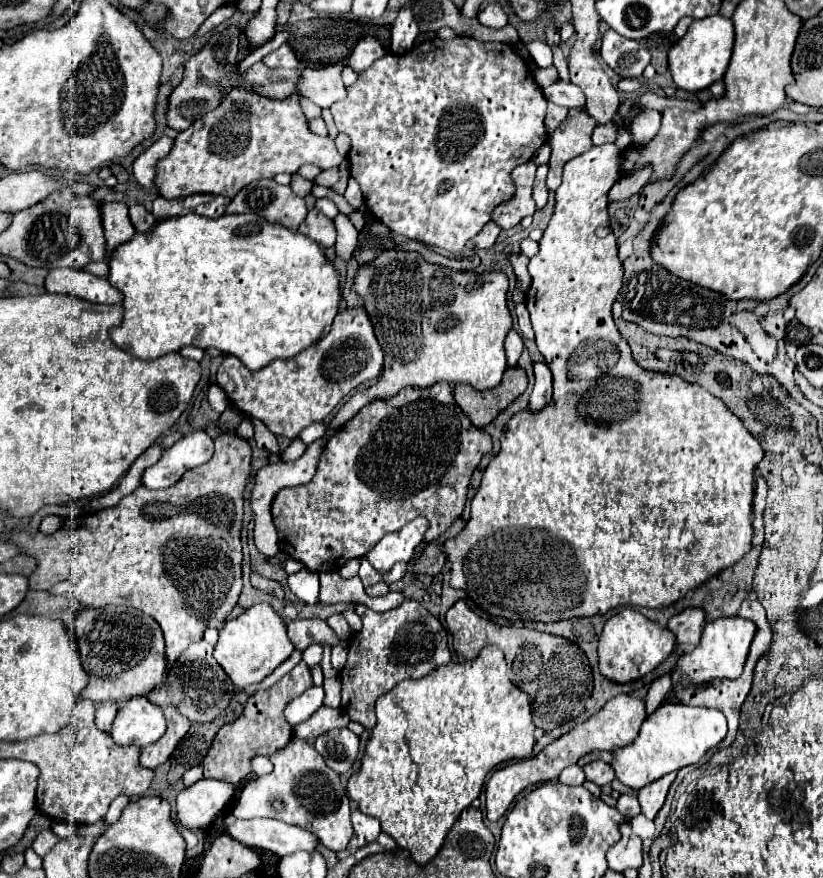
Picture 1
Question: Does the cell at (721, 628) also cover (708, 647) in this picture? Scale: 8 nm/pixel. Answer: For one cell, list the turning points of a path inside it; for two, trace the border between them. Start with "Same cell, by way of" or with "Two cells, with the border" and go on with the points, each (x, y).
Same cell, by way of (713, 645)

